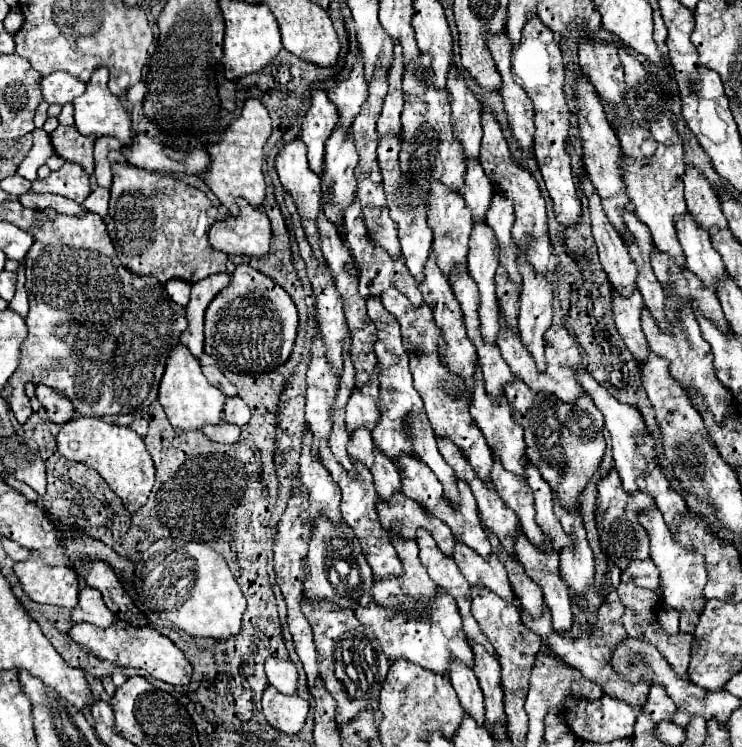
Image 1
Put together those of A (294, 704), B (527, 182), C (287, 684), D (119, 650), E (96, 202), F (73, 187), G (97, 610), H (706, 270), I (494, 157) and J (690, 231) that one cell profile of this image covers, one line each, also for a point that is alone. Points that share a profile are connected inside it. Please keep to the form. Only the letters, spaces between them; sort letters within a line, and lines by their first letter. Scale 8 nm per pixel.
A
B I
C
D
E
F
G
H J

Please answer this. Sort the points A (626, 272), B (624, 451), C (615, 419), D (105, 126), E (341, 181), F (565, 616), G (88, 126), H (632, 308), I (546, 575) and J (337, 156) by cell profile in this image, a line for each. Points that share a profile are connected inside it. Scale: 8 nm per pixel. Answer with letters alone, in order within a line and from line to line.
A
B C
D G
E J
F I
H

